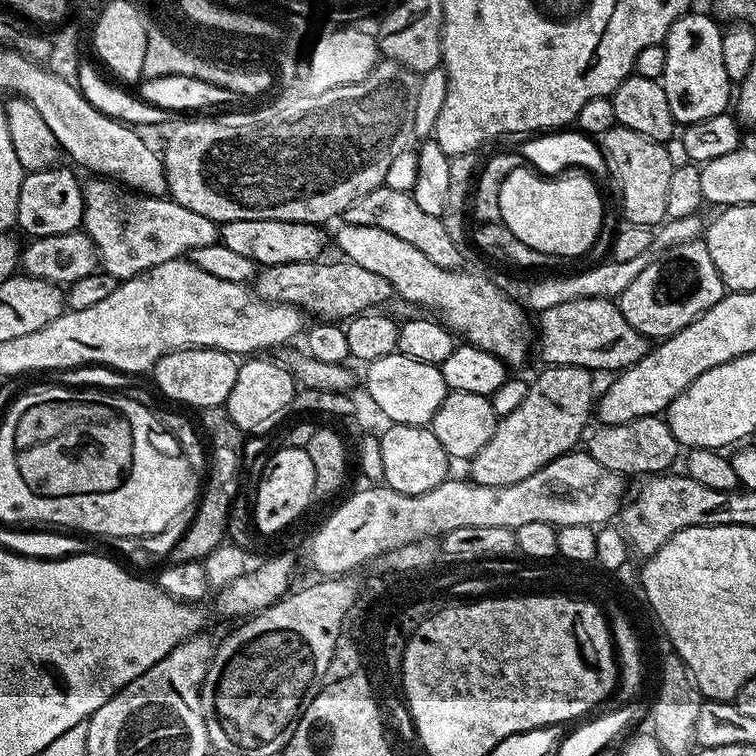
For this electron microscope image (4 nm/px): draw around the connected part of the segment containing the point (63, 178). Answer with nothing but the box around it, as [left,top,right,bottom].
[16,166,84,238]

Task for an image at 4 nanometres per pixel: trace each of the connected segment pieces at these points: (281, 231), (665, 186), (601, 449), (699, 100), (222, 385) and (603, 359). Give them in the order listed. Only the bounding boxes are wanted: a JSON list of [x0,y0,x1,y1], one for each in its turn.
[[218,218,330,265],[598,124,674,226],[587,416,682,478],[662,10,734,126],[150,348,238,410],[539,296,649,374]]

